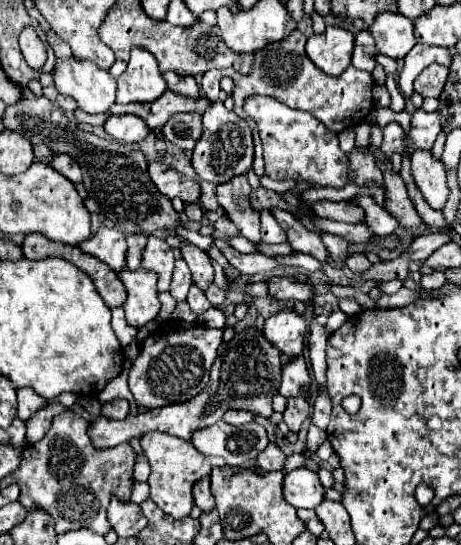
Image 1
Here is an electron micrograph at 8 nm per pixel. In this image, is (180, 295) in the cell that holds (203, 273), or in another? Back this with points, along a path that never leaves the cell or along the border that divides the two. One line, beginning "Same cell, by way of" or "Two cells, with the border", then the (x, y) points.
Two cells, with the border (178, 255), (181, 258), (183, 258), (183, 260), (185, 260), (185, 262), (187, 263), (187, 266), (189, 267), (189, 270), (192, 274), (192, 283)

